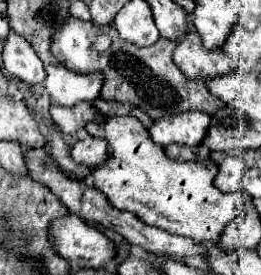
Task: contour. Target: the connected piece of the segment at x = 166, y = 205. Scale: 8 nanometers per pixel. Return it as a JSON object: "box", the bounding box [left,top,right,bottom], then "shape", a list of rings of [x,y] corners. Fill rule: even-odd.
{"box":[84,115,240,243],"shape":[[[132,115],[90,123],[90,127],[84,129],[94,137],[106,139],[110,147],[110,159],[106,165],[94,169],[92,185],[102,191],[116,209],[132,211],[142,223],[190,237],[196,243],[218,243],[226,223],[240,213],[240,193],[222,193],[214,187],[212,181],[218,173],[214,161],[206,159],[206,163],[190,163],[170,159],[162,147],[152,143],[146,127]]]}

